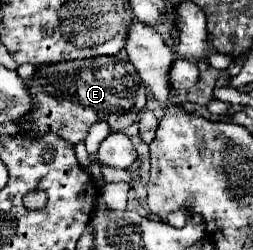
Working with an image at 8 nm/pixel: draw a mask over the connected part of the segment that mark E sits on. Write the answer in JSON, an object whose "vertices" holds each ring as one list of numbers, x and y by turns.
{"vertices":[[96,56,84,60,60,60,56,64,44,64,36,68,36,74,24,80,24,86,32,98,32,108,26,116,28,136,54,132,70,146,82,142,94,122,108,122,110,132,124,132,136,122,138,114,146,106,144,82,136,74,130,60,116,56]]}

